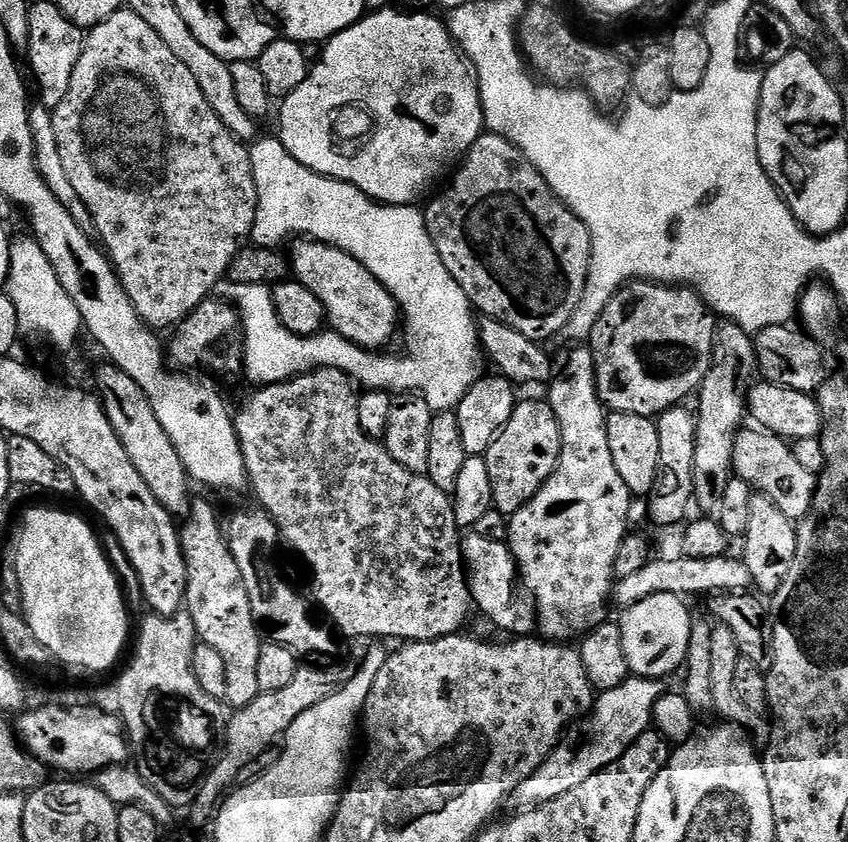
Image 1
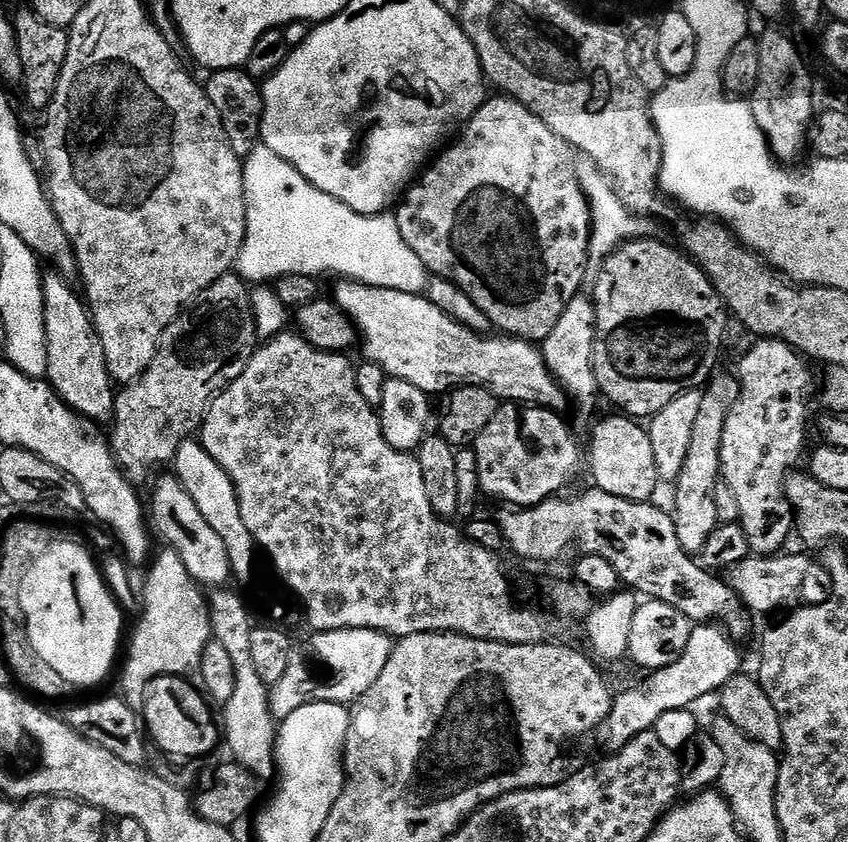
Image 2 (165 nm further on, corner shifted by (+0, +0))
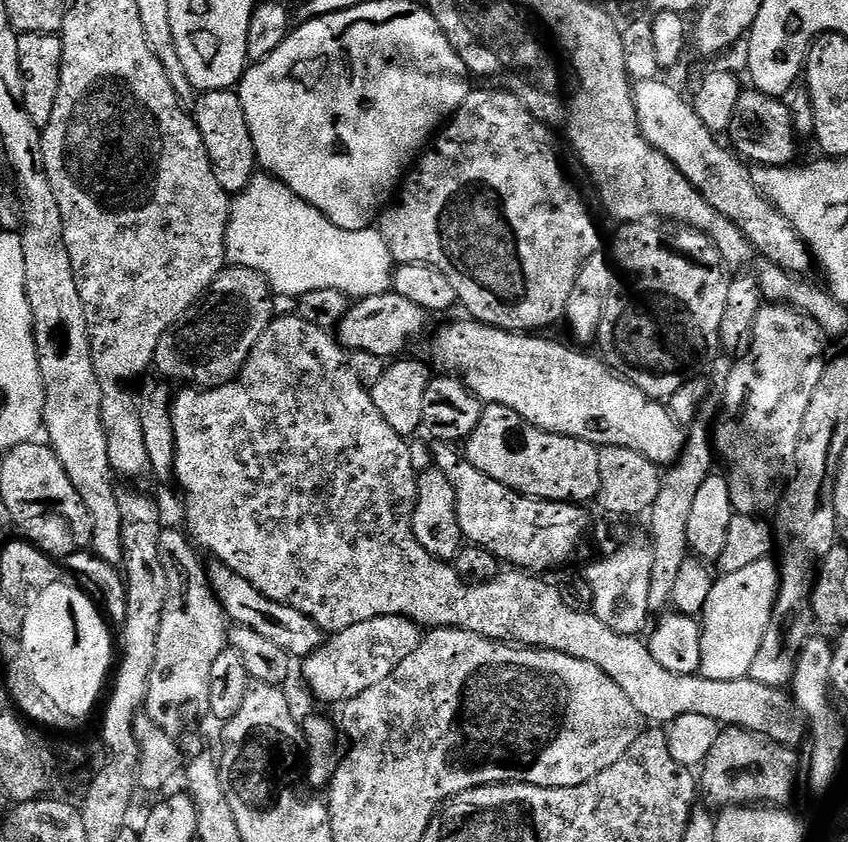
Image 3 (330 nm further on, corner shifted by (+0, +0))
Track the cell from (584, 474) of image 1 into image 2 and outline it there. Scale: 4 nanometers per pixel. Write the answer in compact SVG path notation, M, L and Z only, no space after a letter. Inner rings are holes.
M581 294L562 310L562 318L558 318L554 330L542 342L544 361L548 371L552 373L560 387L564 389L567 399L576 403L580 416L588 420L596 408L596 400L600 396L600 387L594 374L592 355L594 354L594 338L596 337L596 306L587 295Z

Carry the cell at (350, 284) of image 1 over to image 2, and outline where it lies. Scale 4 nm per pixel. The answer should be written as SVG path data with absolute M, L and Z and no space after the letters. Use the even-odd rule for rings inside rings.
M341 278L335 284L335 304L351 318L362 344L364 340L363 359L369 364L382 366L384 373L391 379L410 382L418 386L418 390L429 394L448 394L466 384L479 384L482 388L489 388L504 402L553 410L563 409L563 404L566 404L564 389L548 371L544 353L535 343L509 338L504 334L481 334L470 330L453 316L442 314L442 310L431 304L424 294L403 293L402 290L390 290Z

